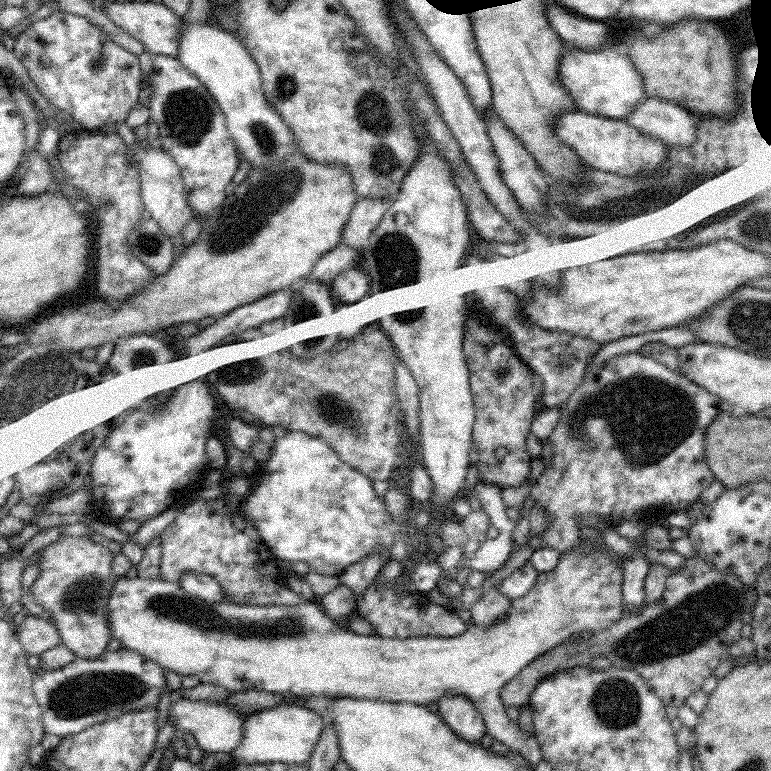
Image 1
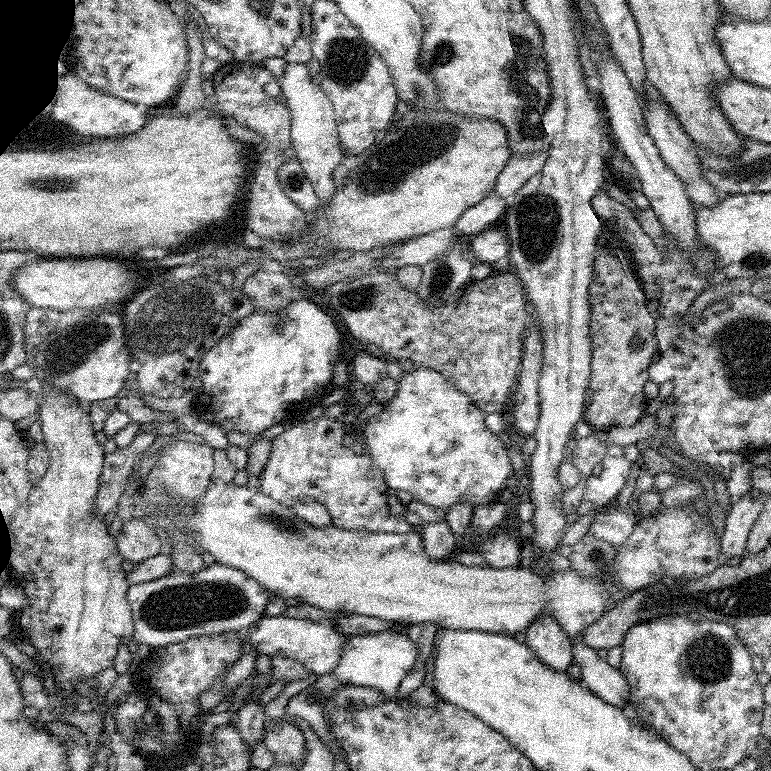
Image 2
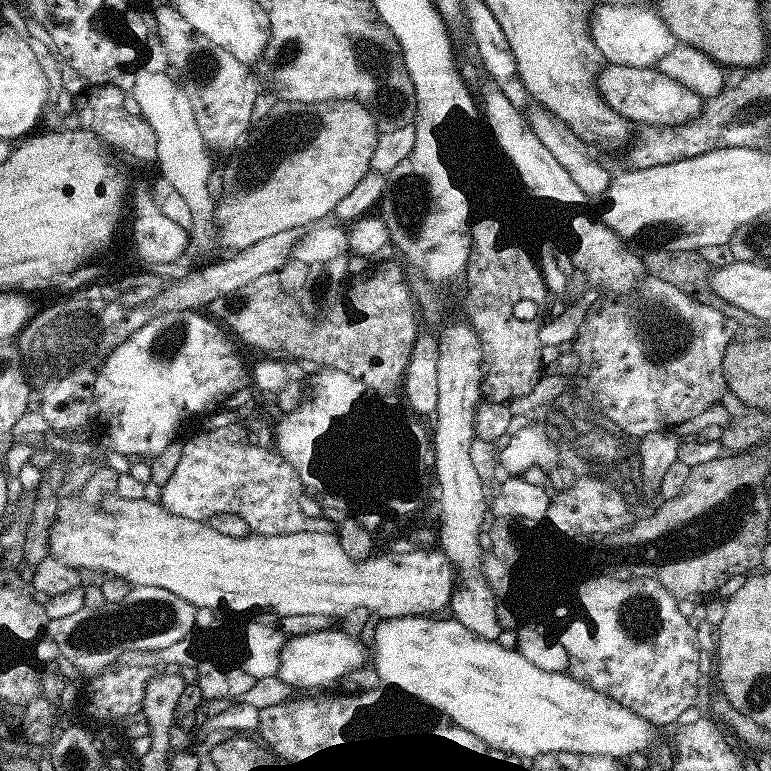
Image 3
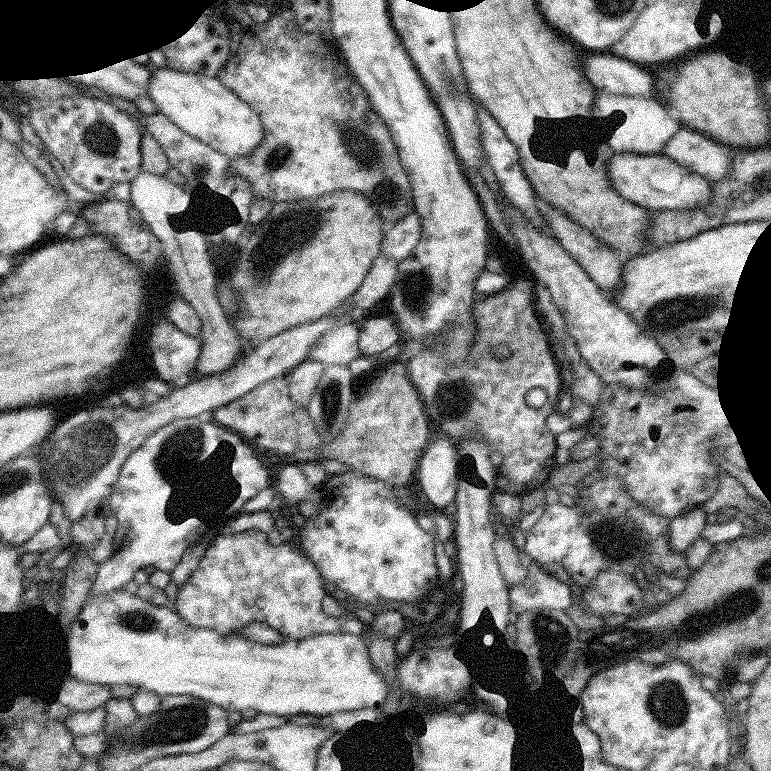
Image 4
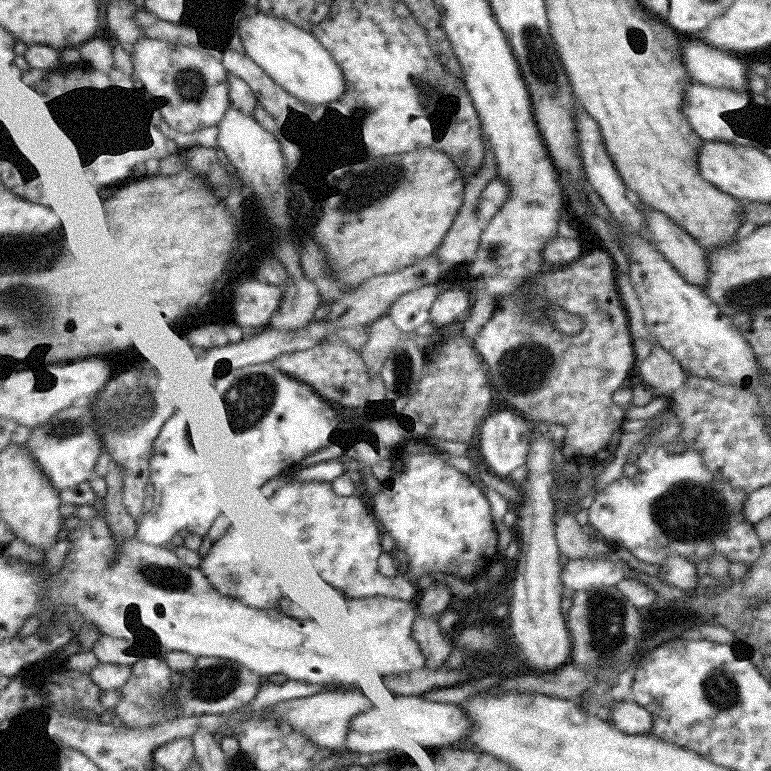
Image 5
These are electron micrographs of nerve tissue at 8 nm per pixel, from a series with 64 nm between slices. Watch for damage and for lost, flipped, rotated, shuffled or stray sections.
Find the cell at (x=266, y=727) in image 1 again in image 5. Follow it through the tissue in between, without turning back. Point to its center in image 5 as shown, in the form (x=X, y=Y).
(x=418, y=724)

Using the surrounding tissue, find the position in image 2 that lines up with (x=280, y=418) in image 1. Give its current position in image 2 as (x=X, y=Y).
(x=403, y=351)

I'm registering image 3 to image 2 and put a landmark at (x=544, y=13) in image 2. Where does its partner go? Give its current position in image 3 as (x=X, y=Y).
(x=406, y=19)

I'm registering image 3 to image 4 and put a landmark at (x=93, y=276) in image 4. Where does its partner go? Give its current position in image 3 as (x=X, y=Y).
(x=88, y=164)

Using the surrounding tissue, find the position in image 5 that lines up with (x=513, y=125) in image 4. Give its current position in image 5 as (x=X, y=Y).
(x=599, y=101)

